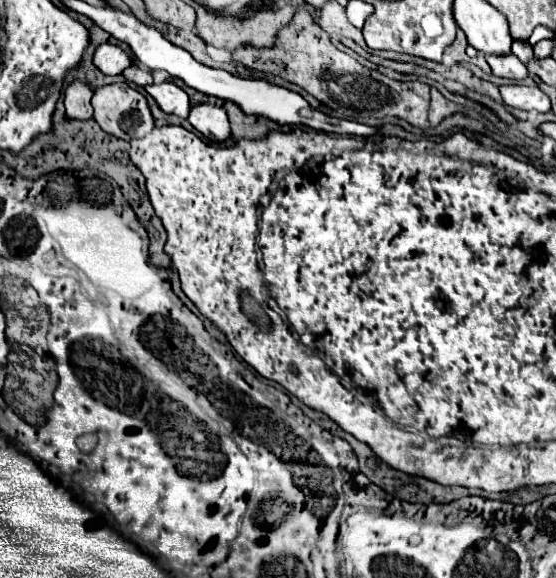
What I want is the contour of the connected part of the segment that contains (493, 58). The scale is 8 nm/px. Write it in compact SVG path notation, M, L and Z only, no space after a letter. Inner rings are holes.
M485 55L493 75L507 77L507 79L525 79L527 67L515 55Z

